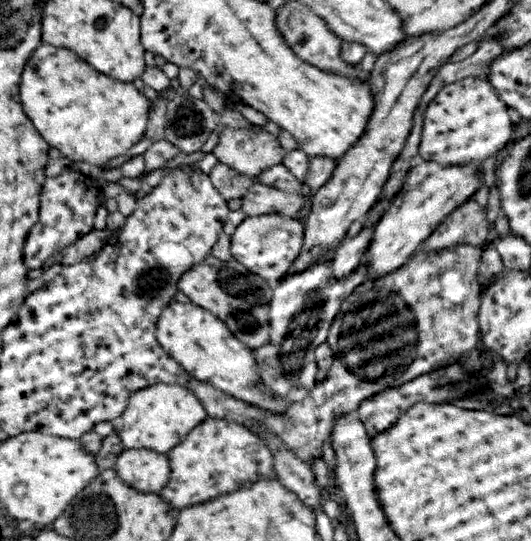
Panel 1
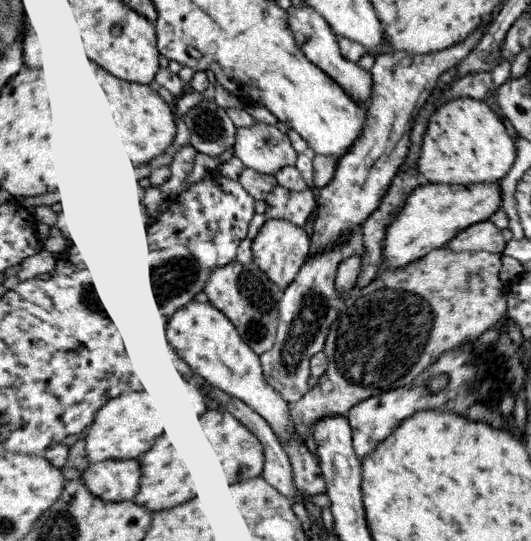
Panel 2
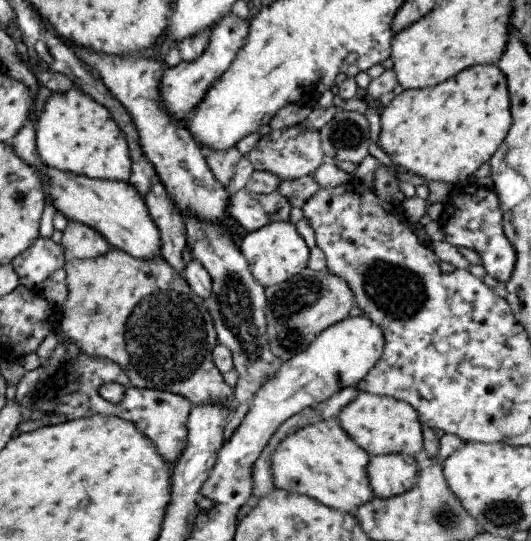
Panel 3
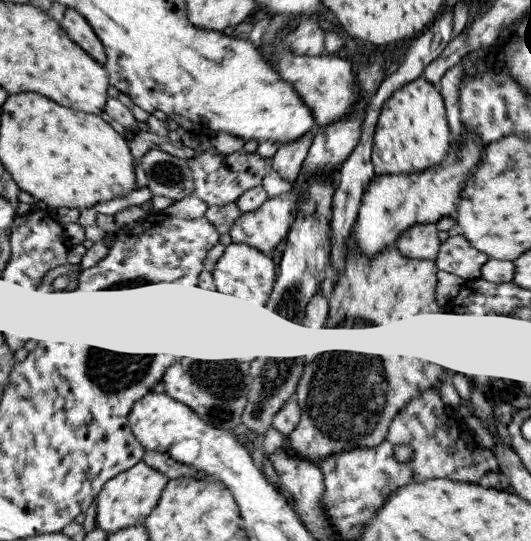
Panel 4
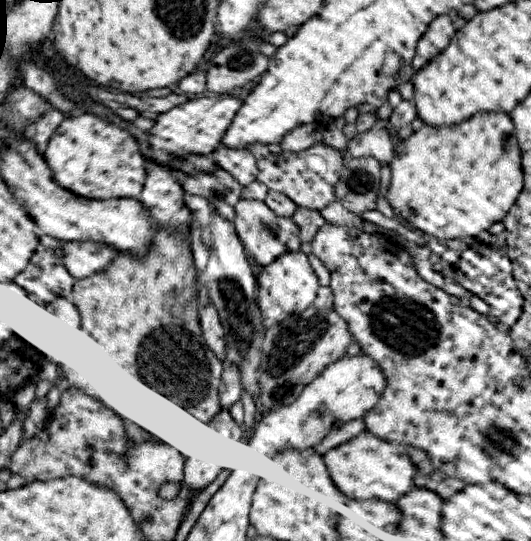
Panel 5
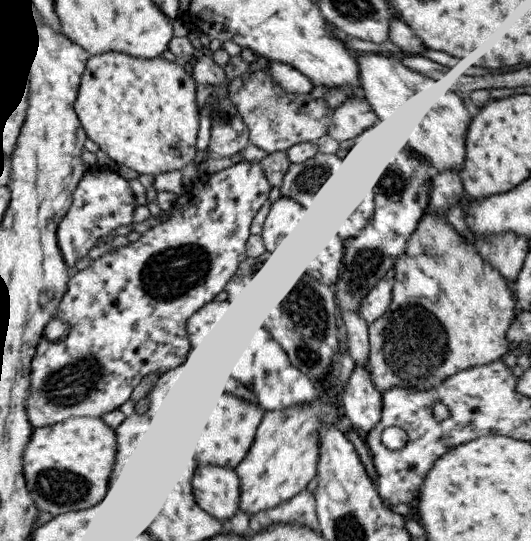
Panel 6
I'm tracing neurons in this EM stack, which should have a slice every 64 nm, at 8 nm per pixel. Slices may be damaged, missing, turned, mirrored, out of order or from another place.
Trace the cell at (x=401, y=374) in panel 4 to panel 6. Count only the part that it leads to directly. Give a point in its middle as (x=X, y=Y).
(x=417, y=348)

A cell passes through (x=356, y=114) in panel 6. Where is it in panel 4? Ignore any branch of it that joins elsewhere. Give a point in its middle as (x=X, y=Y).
(x=292, y=157)

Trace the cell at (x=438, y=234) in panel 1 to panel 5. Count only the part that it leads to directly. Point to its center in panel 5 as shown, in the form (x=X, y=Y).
(x=80, y=258)

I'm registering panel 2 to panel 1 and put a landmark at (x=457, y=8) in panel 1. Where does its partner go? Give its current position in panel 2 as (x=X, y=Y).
(x=443, y=29)

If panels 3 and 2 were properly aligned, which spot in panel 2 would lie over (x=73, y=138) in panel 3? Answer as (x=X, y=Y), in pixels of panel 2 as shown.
(x=477, y=143)

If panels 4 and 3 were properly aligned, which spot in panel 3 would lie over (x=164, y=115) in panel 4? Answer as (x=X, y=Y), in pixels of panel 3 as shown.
(x=338, y=76)

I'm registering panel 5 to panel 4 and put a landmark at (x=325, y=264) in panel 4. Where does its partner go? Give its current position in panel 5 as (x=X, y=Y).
(x=200, y=270)

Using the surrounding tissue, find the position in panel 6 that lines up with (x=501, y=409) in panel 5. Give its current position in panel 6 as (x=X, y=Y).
(x=72, y=354)

